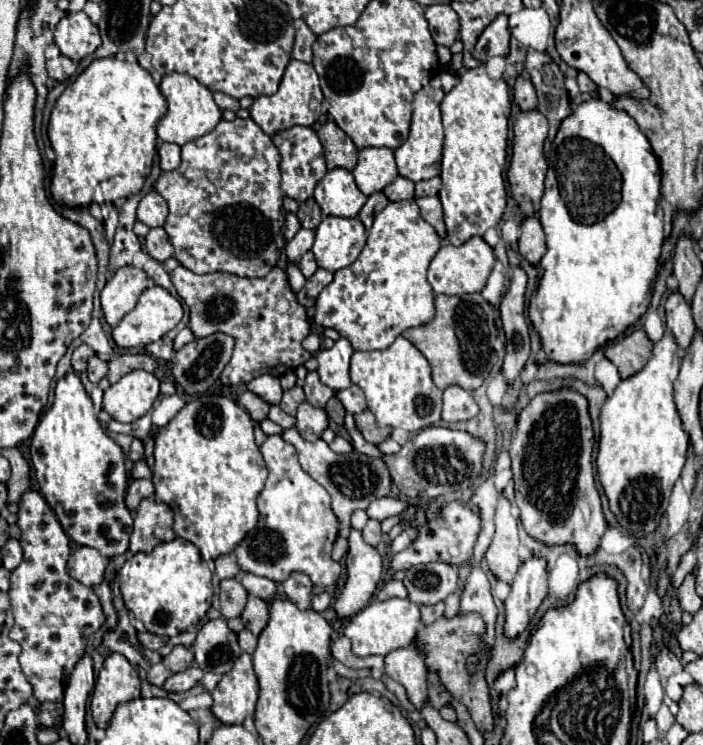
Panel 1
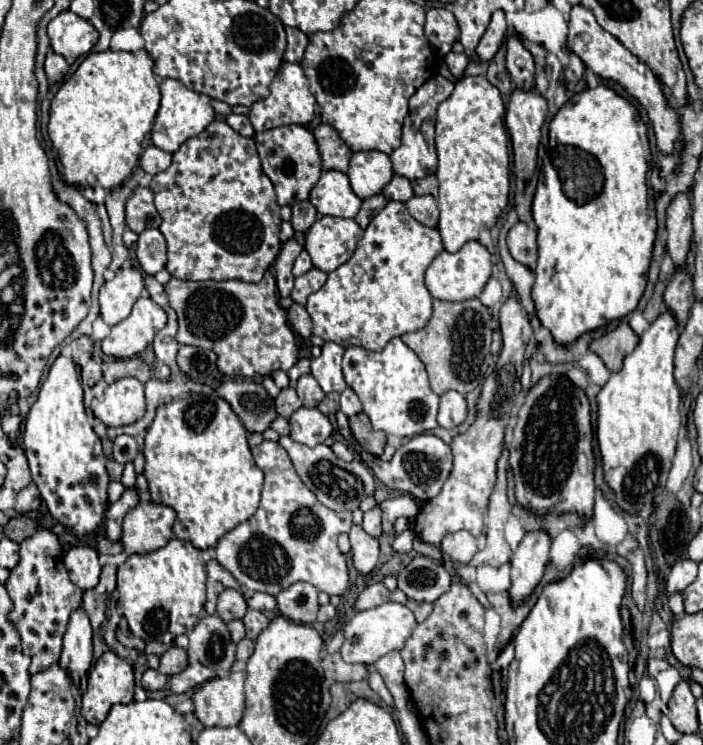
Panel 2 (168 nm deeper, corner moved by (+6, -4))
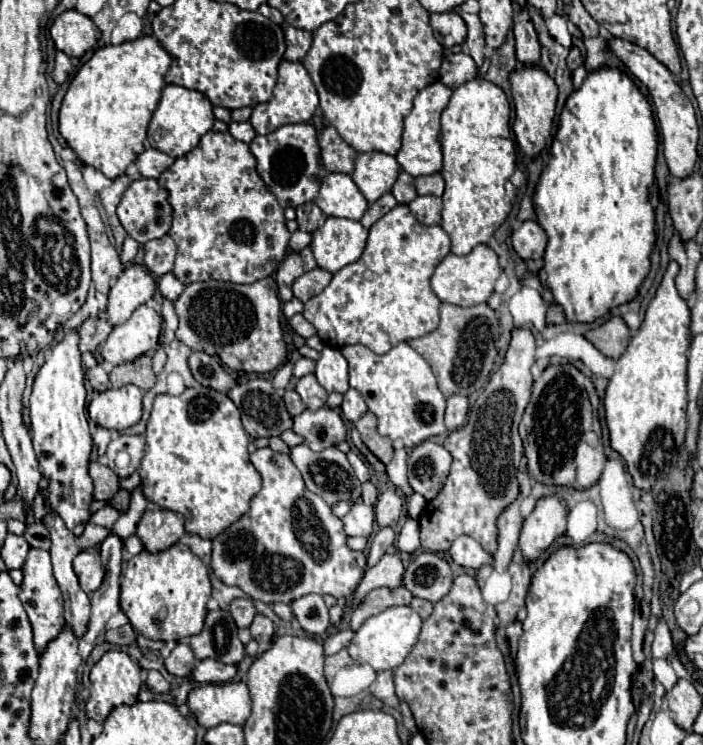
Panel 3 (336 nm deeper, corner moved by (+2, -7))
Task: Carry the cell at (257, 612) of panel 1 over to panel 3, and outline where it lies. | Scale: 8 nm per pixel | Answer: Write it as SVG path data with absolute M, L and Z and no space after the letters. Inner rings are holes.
M261 613L255 615L255 619L253 619L253 623L251 623L249 629L251 629L253 639L255 639L259 645L267 645L267 643L271 643L273 633L275 633L275 625L273 625L273 621L267 619L267 617L261 615Z

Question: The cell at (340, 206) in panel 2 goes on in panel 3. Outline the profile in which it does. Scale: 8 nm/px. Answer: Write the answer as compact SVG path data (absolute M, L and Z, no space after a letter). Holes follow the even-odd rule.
M329 173L321 183L315 203L329 217L345 217L355 221L359 221L369 209L367 199L345 173Z

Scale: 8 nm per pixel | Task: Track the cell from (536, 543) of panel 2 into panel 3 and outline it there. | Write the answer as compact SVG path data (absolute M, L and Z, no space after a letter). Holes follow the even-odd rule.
M557 497L541 499L533 513L525 519L519 539L519 549L527 563L537 561L543 551L547 551L557 537L565 533L567 509Z

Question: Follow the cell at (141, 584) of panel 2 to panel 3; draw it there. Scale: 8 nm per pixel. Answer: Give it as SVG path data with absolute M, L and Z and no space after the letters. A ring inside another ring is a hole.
M185 543L151 555L141 551L125 569L121 581L121 611L129 617L129 623L137 633L153 641L185 641L203 629L207 615L205 603L211 595L209 569Z

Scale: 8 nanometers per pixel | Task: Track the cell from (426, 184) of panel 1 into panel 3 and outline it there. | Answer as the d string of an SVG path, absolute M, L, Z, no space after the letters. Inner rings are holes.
M433 173L427 177L417 177L415 179L415 189L419 195L443 195L443 177L441 173Z

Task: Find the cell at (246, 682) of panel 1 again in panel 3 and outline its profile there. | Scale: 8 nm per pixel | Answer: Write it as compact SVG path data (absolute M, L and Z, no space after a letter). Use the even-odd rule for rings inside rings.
M245 681L199 685L189 693L187 705L205 729L219 723L243 725L251 713L251 697Z

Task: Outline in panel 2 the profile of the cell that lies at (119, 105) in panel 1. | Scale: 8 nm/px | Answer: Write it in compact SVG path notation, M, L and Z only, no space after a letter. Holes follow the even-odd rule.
M147 50L139 52L93 52L89 54L75 74L59 88L51 102L51 120L49 120L49 138L59 152L59 160L63 164L61 176L69 184L79 186L101 186L105 190L113 190L123 184L123 180L131 174L131 168L139 162L143 152L143 144L151 144L151 126L155 114L159 110L159 84L153 74L153 60Z

